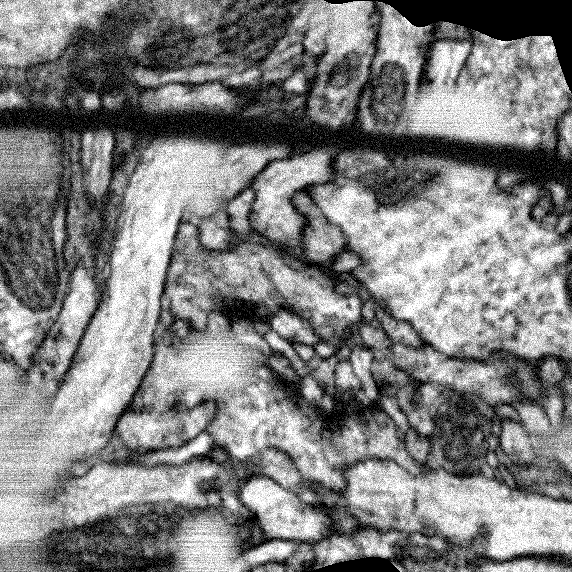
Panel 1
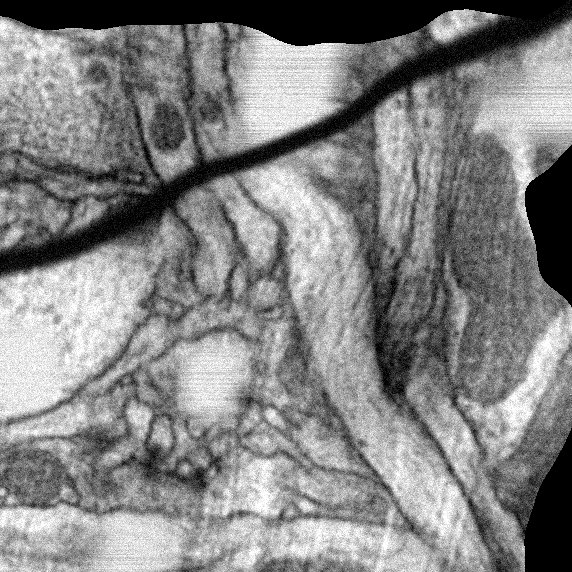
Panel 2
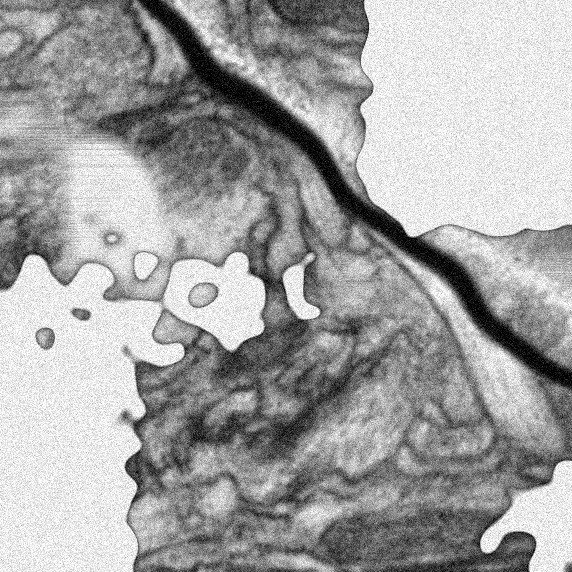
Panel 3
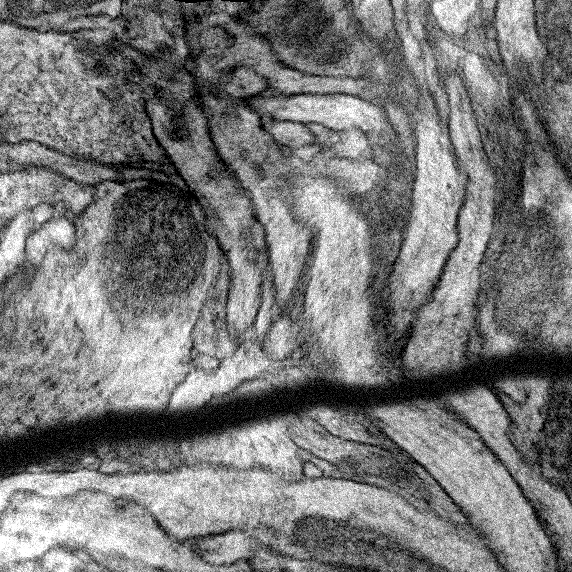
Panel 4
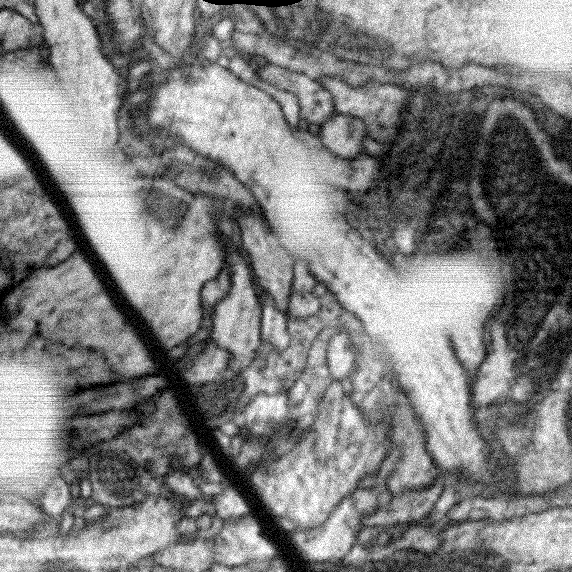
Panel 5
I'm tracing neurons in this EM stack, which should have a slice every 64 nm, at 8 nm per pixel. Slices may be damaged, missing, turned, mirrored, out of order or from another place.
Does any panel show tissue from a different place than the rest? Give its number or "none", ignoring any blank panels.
none

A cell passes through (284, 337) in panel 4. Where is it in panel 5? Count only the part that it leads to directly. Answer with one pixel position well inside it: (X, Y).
(304, 282)

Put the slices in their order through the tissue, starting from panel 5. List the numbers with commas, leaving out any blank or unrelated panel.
5, 3, 1, 2, 4

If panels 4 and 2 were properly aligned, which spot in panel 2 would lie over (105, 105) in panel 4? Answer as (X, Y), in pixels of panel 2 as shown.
(98, 111)

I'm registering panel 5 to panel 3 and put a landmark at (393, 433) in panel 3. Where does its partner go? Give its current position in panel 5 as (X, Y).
(329, 499)

